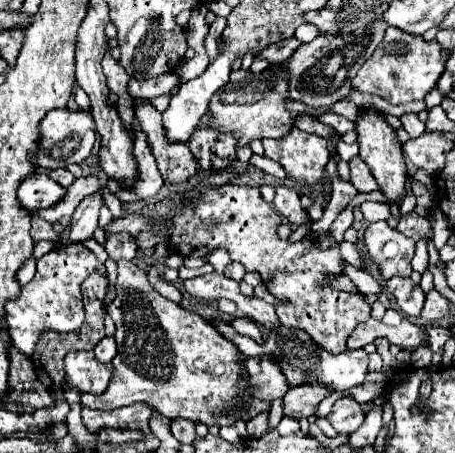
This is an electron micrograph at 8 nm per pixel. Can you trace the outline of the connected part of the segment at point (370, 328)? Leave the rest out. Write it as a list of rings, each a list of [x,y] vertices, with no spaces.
[[[389,309],[383,319],[369,319],[361,323],[347,339],[349,349],[359,349],[365,343],[375,341],[377,337],[387,337],[389,343],[399,345],[401,349],[413,353],[419,347],[429,345],[429,335],[425,331],[425,325],[415,325],[411,319],[399,315],[397,311]]]

